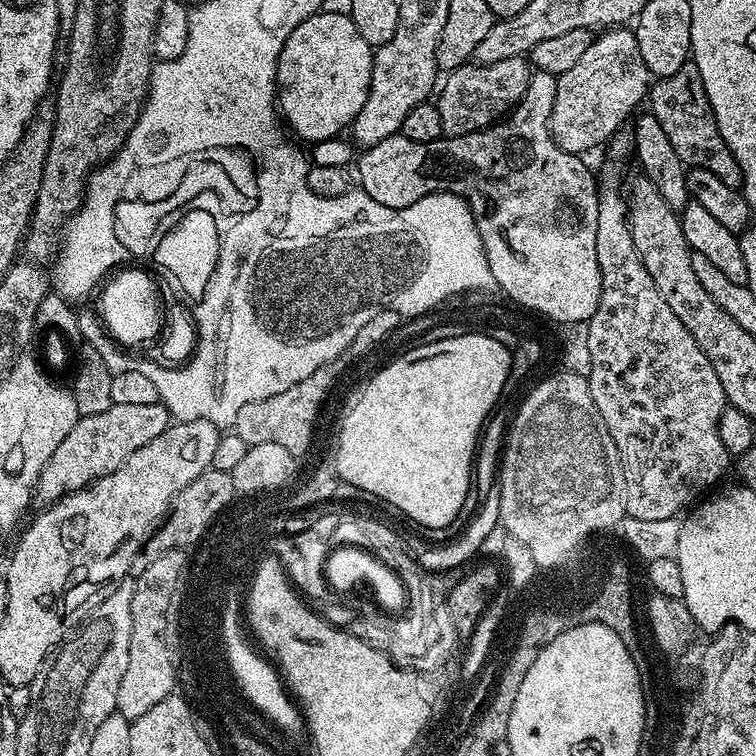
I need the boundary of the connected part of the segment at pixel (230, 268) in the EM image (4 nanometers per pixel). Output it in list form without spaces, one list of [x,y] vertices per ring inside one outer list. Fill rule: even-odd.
[[[295,143],[289,146],[289,148],[251,148],[252,152],[256,152],[256,156],[260,156],[260,188],[262,188],[262,194],[256,194],[252,198],[244,196],[242,198],[242,178],[234,178],[230,172],[236,174],[236,158],[240,156],[242,148],[249,148],[246,144],[214,144],[212,147],[204,148],[128,148],[126,145],[121,146],[117,150],[115,156],[108,161],[107,164],[101,164],[95,172],[88,178],[87,185],[84,189],[84,203],[80,205],[80,209],[77,210],[75,216],[69,218],[67,224],[62,229],[62,243],[58,248],[58,255],[55,257],[56,265],[50,268],[50,284],[51,287],[59,294],[63,300],[69,302],[77,302],[76,300],[83,300],[82,302],[82,336],[83,339],[94,346],[94,350],[98,350],[98,354],[102,354],[102,362],[106,362],[106,366],[111,372],[121,372],[122,370],[139,370],[144,377],[150,378],[154,382],[154,387],[158,389],[160,395],[160,403],[165,404],[168,407],[169,414],[172,415],[173,421],[179,422],[185,420],[186,422],[194,422],[195,420],[205,420],[211,424],[216,425],[217,428],[224,430],[226,426],[235,425],[236,415],[238,410],[242,410],[242,406],[246,406],[246,402],[258,402],[261,398],[271,398],[273,394],[282,394],[282,390],[290,390],[290,386],[294,386],[294,382],[302,382],[302,378],[310,378],[310,374],[314,374],[314,370],[318,370],[318,366],[322,366],[326,362],[330,362],[334,358],[338,358],[346,350],[346,346],[350,346],[350,342],[354,342],[354,338],[358,334],[358,330],[362,330],[362,326],[366,326],[366,322],[370,322],[370,318],[374,318],[378,314],[383,312],[396,312],[402,318],[415,318],[423,316],[425,313],[431,313],[433,310],[439,309],[440,306],[436,303],[436,300],[440,300],[440,297],[448,295],[449,292],[456,292],[460,288],[475,288],[475,287],[487,287],[492,283],[492,277],[489,275],[488,268],[490,265],[486,265],[484,262],[484,256],[480,251],[480,243],[477,240],[476,232],[478,226],[476,225],[476,219],[474,214],[470,210],[470,206],[462,199],[461,196],[455,196],[453,192],[431,192],[429,196],[423,196],[418,198],[418,202],[414,202],[409,208],[387,208],[382,206],[378,202],[374,202],[374,198],[370,198],[370,194],[363,190],[355,190],[356,192],[348,192],[354,188],[354,172],[351,167],[348,166],[312,166],[310,167],[310,160],[307,155],[304,156],[299,152],[299,147]],[[113,274],[142,274],[146,276],[154,290],[156,290],[156,296],[158,296],[158,314],[164,314],[164,326],[166,326],[166,332],[172,332],[172,336],[156,350],[158,354],[154,354],[154,360],[150,364],[146,362],[134,362],[134,360],[128,360],[124,358],[122,354],[118,354],[114,350],[114,344],[108,342],[106,344],[106,338],[102,334],[98,334],[98,324],[96,324],[96,316],[94,316],[94,302],[96,302],[96,296],[98,294],[92,294],[92,292],[100,292],[100,288],[106,288],[108,282],[114,282]],[[176,296],[180,296],[180,304],[184,304],[184,316],[176,316]],[[192,308],[196,308],[196,320],[200,320],[200,336],[199,338],[193,338],[192,336]]]

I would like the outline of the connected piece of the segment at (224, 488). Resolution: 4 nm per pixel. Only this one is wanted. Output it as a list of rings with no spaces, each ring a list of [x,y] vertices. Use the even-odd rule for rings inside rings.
[[[209,468],[201,476],[194,478],[194,482],[190,482],[190,486],[183,488],[172,499],[172,505],[168,507],[164,519],[160,521],[156,531],[148,537],[147,542],[140,549],[139,556],[134,558],[131,575],[140,576],[142,570],[146,570],[146,566],[150,562],[154,562],[154,558],[158,558],[158,554],[194,540],[196,536],[200,535],[201,528],[204,528],[216,509],[221,509],[221,505],[225,505],[232,495],[234,495],[234,482],[231,472],[219,472]]]

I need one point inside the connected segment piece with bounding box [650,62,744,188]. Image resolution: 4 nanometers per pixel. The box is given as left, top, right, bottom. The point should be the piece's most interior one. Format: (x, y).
(679, 101)

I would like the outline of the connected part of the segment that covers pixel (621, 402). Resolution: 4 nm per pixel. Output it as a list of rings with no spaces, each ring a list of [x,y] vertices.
[[[608,168],[599,173],[598,191],[596,249],[598,266],[602,270],[602,294],[598,310],[586,324],[592,367],[587,377],[590,398],[594,398],[602,422],[606,422],[606,430],[610,430],[610,438],[614,438],[614,446],[618,446],[618,458],[626,478],[624,509],[627,515],[646,522],[679,517],[709,491],[707,488],[711,484],[723,478],[730,463],[720,437],[720,419],[726,407],[722,382],[718,382],[710,358],[702,354],[702,346],[698,346],[690,330],[678,322],[678,314],[666,306],[666,298],[662,298],[658,286],[654,286],[654,278],[650,278],[646,266],[642,266],[638,250],[634,250],[634,238],[628,225],[628,201],[625,189],[620,189],[618,169]]]

